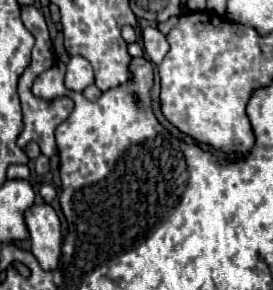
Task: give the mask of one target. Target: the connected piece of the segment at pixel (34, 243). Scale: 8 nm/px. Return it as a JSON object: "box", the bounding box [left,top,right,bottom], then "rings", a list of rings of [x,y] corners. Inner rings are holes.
{"box":[24,203,62,271],"rings":[[[46,203],[32,205],[24,213],[24,221],[28,227],[30,249],[32,249],[34,257],[46,271],[56,269],[58,257],[60,257],[60,243],[62,243],[60,219],[58,219],[56,211]]]}

